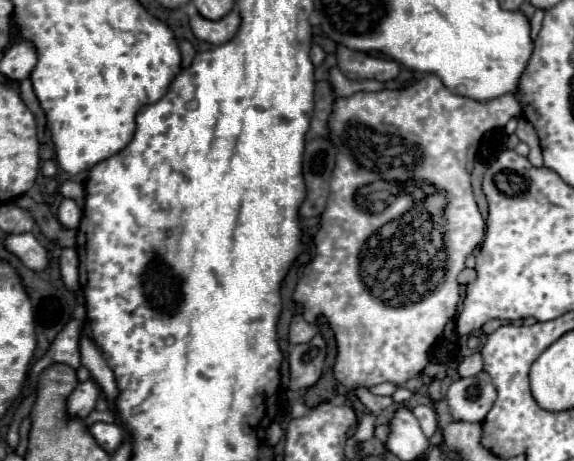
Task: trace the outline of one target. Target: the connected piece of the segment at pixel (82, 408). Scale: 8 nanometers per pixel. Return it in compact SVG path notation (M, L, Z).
M84 381L78 383L76 389L70 393L68 397L68 405L66 405L66 415L70 419L78 417L78 419L86 419L86 415L94 409L96 399L98 399L100 391L98 385L94 381Z

